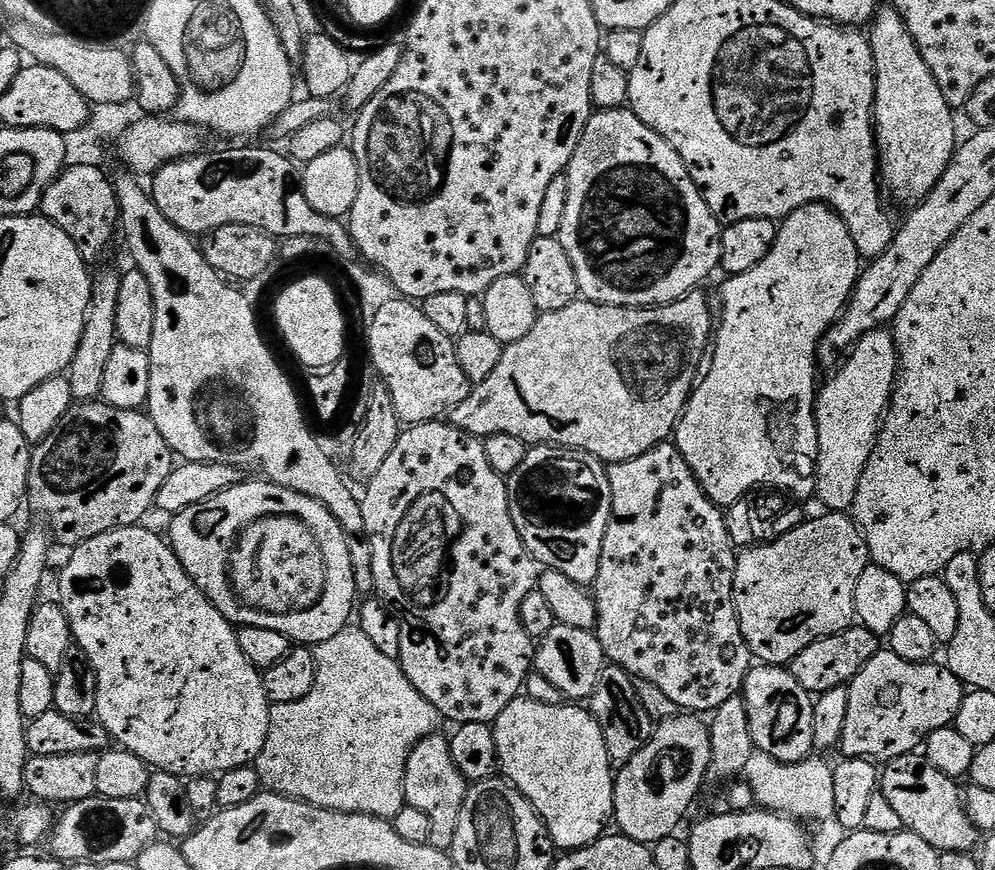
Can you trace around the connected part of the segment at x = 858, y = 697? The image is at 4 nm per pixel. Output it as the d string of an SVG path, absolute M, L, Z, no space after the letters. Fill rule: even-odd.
M881 650L877 652L874 658L870 658L870 662L866 662L866 666L862 666L862 670L854 677L851 684L847 685L850 694L850 710L846 713L846 727L842 730L842 738L840 739L839 751L847 758L862 758L873 762L891 762L901 758L908 758L913 755L912 752L921 747L930 734L934 734L934 730L942 730L949 727L955 721L958 710L962 706L966 695L966 685L957 678L952 671L946 666L940 668L936 662L926 664L915 664L914 662L906 662L902 658L898 658L898 654L894 654L891 650Z

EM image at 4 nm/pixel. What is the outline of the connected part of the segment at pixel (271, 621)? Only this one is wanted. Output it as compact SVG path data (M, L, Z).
M249 479L247 483L228 488L198 505L192 505L173 515L170 520L172 525L169 526L168 532L166 531L167 539L172 545L178 562L182 562L186 574L190 574L190 578L198 586L198 590L202 590L202 594L206 594L206 598L210 598L210 602L231 624L240 628L258 626L262 630L278 630L278 634L286 634L288 640L300 646L321 644L334 638L334 634L338 634L342 629L349 627L351 620L348 619L351 616L353 619L354 609L358 604L354 570L350 566L350 550L346 546L344 531L342 526L338 526L334 514L330 514L330 510L326 510L326 506L322 506L322 502L318 502L314 498L306 498L306 494L295 492L293 488L283 488L267 479L259 479Z

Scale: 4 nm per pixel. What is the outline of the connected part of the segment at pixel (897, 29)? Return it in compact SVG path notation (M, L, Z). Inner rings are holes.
M891 6L877 7L874 19L867 33L868 45L872 47L872 57L876 67L876 107L874 109L874 127L876 130L876 151L878 153L878 175L883 187L900 195L900 200L907 206L915 206L925 200L934 190L934 186L946 174L952 155L958 147L956 140L956 120L954 109L946 102L930 66L922 58L910 30L904 25L902 14Z

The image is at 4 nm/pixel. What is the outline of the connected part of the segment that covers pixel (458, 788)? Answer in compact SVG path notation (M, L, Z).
M433 734L422 738L412 747L410 758L406 762L404 779L404 803L422 810L430 818L430 844L433 848L448 852L454 842L454 830L458 830L458 814L462 814L462 802L466 802L469 781L454 766L450 758L449 737Z

